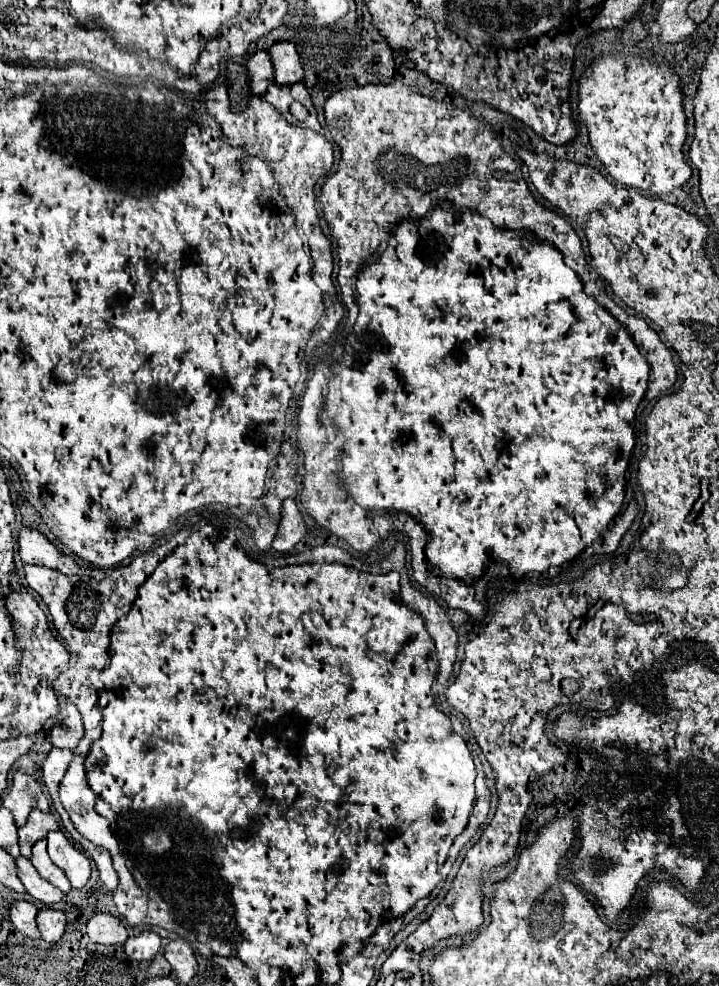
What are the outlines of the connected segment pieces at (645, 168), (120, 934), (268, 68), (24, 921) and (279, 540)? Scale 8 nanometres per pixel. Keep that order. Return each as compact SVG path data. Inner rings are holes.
M646 52L642 58L634 56L610 56L592 64L592 74L580 78L580 118L588 126L590 144L598 160L606 166L610 176L622 186L634 186L652 194L670 194L674 188L688 182L692 170L684 162L682 144L686 142L686 116L682 112L682 92L678 76L670 72L666 60L658 62L654 52Z
M100 912L100 914L94 914L88 920L88 936L92 938L92 942L116 946L116 944L126 942L128 932L126 932L124 924L116 916Z
M258 50L256 54L252 54L246 62L246 70L250 80L250 90L256 96L266 92L266 88L274 82L274 68L270 62L270 54L266 50Z
M14 902L10 906L10 922L28 938L40 938L36 914L38 914L38 908L30 902Z
M292 498L284 500L278 534L272 542L272 550L276 552L290 552L306 534L306 524L302 520L302 514Z

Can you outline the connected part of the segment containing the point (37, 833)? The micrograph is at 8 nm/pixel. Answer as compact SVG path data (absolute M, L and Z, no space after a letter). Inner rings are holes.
M32 810L30 816L28 816L28 822L22 828L18 828L20 854L26 856L26 858L30 858L30 848L34 846L34 842L46 838L46 834L50 830L58 830L58 824L56 824L54 814Z

